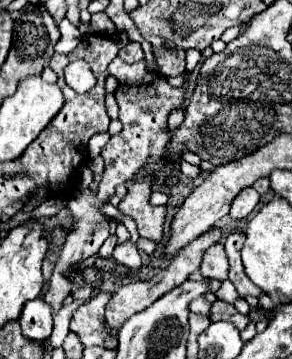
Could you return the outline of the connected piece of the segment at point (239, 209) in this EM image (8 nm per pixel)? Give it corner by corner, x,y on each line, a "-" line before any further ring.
248,187
248,189
240,191
238,197
232,201
228,215
232,219
244,219
244,217
248,217
252,213
252,209
258,205
258,201
260,201
258,191
252,189
252,187

